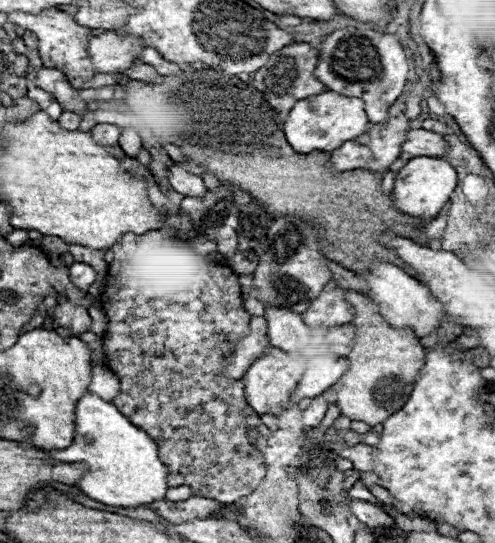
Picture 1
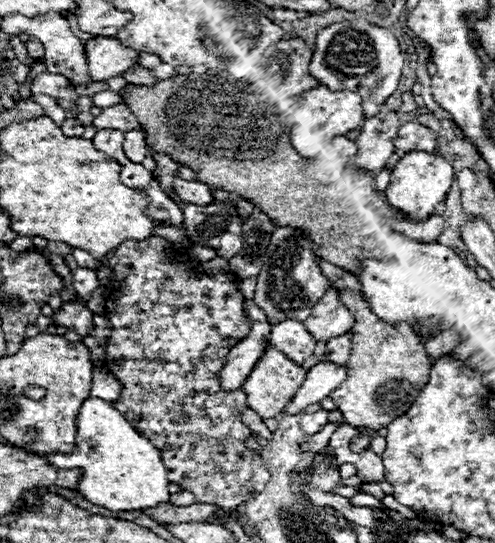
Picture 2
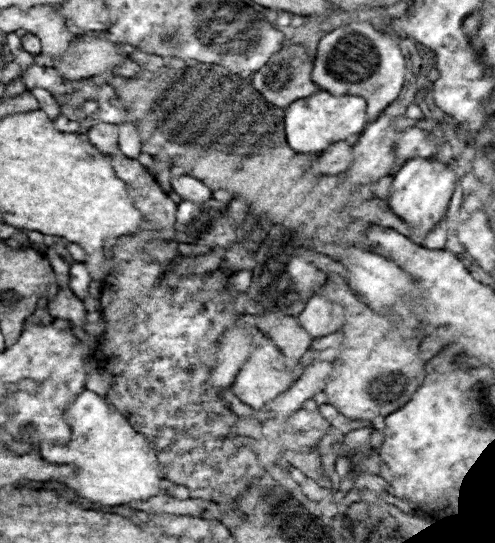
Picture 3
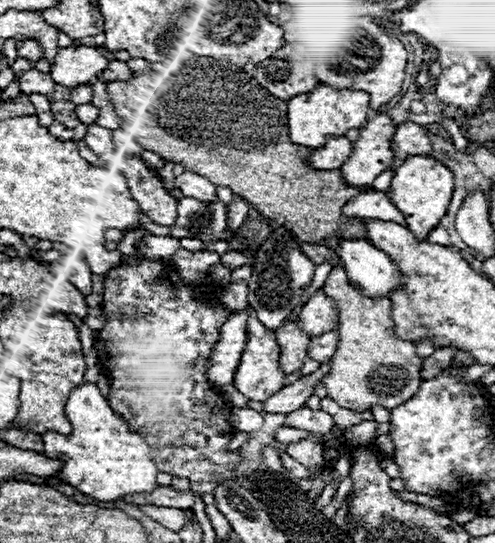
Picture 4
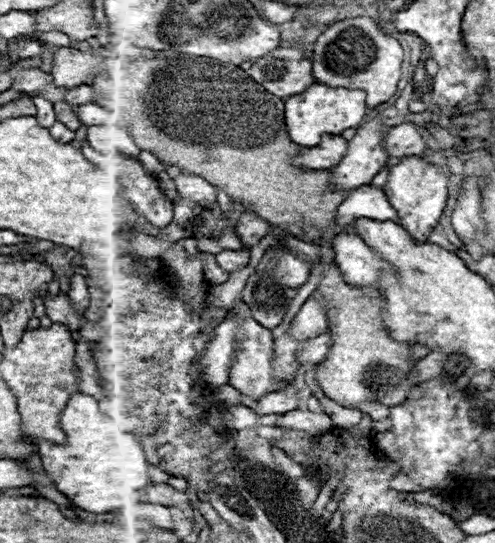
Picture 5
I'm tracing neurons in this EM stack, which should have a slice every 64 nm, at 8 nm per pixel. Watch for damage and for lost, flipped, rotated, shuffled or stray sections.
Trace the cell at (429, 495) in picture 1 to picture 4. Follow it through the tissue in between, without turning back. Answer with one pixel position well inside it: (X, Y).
(444, 439)

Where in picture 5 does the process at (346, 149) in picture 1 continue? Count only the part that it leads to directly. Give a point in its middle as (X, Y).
(333, 148)

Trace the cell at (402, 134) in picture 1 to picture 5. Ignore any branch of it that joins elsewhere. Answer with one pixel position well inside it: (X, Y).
(364, 159)

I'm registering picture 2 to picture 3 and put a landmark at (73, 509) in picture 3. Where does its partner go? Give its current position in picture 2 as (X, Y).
(77, 514)

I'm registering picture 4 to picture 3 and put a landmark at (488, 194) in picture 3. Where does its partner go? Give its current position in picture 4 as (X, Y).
(491, 188)

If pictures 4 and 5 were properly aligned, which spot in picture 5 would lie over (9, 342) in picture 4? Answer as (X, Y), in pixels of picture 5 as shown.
(9, 341)

